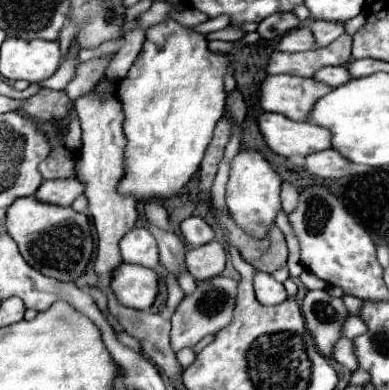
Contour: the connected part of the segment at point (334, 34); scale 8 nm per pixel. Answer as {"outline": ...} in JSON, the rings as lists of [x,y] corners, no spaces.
{"outline":[[[311,21],[311,33],[315,37],[317,47],[327,47],[331,41],[335,41],[343,33],[343,23]]]}

